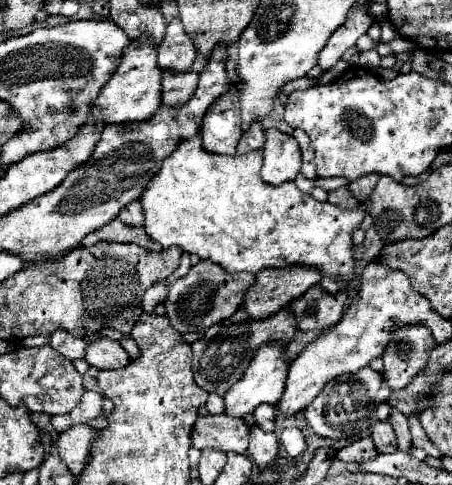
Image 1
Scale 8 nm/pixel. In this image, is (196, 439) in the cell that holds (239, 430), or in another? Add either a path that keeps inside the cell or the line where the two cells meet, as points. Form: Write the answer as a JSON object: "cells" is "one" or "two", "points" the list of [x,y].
{"cells":"one","points":[[219,435]]}

